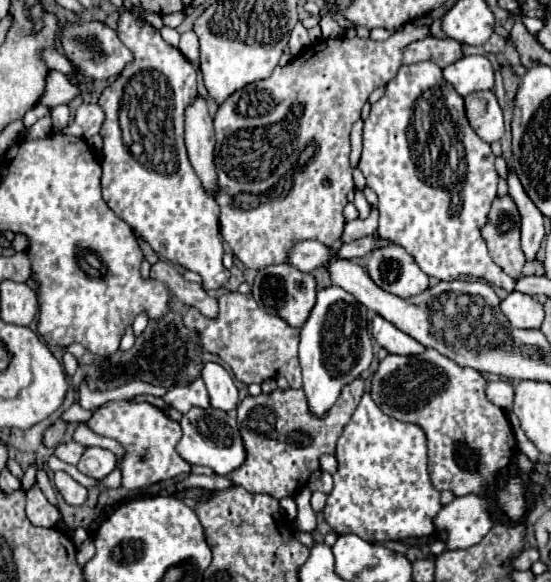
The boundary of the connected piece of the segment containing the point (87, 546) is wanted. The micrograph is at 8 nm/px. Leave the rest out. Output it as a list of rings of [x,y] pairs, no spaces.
[[[88,538],[84,540],[80,546],[78,546],[78,552],[76,552],[76,562],[80,566],[86,566],[86,562],[94,556],[94,542]]]

